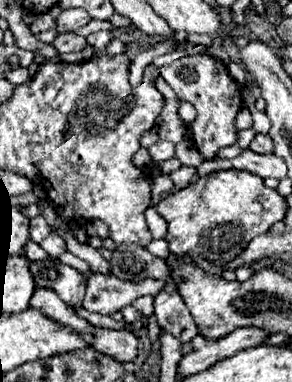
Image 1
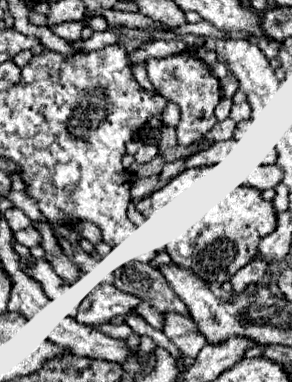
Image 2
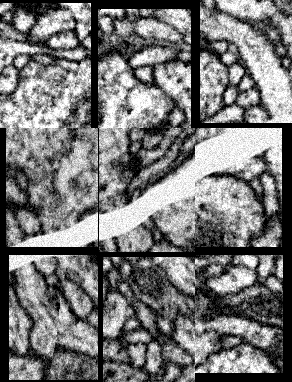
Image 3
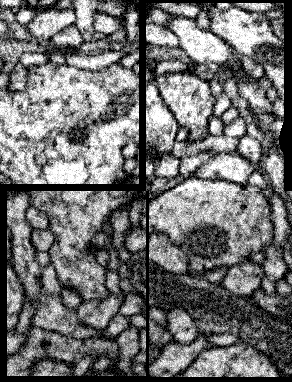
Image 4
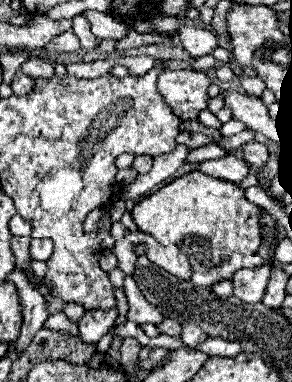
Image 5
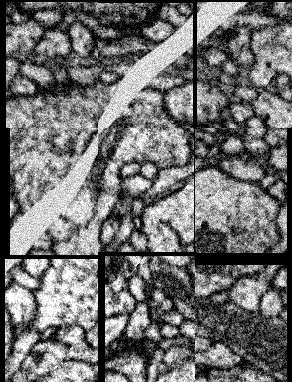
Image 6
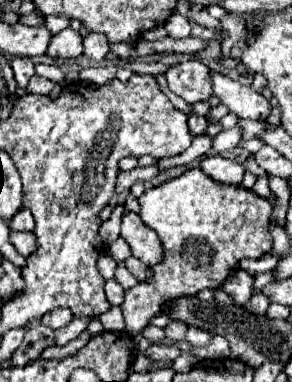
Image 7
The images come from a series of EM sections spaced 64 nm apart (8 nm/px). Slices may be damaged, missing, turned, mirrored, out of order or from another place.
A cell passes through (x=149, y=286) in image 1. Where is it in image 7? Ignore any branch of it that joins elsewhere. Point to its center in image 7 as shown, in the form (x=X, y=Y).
(x=71, y=333)

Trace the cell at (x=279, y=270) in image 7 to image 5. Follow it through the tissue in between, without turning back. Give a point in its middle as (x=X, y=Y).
(x=286, y=252)

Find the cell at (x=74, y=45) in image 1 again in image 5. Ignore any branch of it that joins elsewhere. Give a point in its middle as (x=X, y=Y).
(x=67, y=42)

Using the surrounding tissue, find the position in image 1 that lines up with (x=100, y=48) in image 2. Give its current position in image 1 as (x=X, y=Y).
(x=101, y=60)

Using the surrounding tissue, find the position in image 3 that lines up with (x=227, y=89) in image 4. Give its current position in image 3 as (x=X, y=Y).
(x=237, y=62)

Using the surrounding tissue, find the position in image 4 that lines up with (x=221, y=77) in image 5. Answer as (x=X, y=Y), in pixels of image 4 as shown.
(x=222, y=81)

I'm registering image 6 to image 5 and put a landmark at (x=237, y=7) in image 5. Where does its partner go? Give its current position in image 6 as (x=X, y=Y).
(x=255, y=27)

